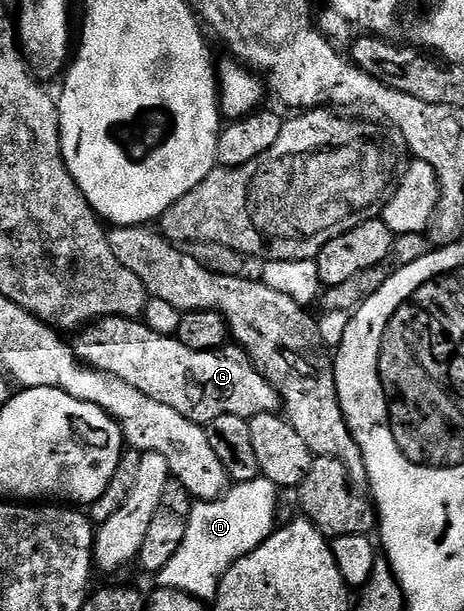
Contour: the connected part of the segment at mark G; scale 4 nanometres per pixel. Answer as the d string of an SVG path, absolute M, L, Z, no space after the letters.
M104 316L101 320L82 327L76 336L77 341L72 341L71 347L74 356L81 363L119 378L127 382L127 386L135 386L135 390L147 394L147 398L155 398L155 402L171 406L171 410L183 414L183 418L196 424L210 424L215 418L223 418L223 414L235 414L249 421L255 414L282 411L279 394L271 386L271 382L267 382L263 374L259 374L251 358L239 346L226 346L208 352L195 350L183 346L176 335L164 336L148 328L140 319L128 316Z

